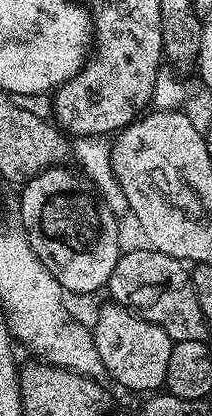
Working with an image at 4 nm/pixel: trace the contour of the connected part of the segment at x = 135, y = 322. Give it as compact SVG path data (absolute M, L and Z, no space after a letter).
M105 303L105 306L97 313L97 322L92 322L91 332L95 347L99 351L99 359L103 359L106 374L110 378L113 376L118 381L116 384L120 388L130 391L136 391L136 389L153 389L149 391L157 391L164 386L165 376L167 375L167 359L171 359L174 342L167 335L167 331L163 331L163 327L145 321L130 309L125 309L121 305Z

